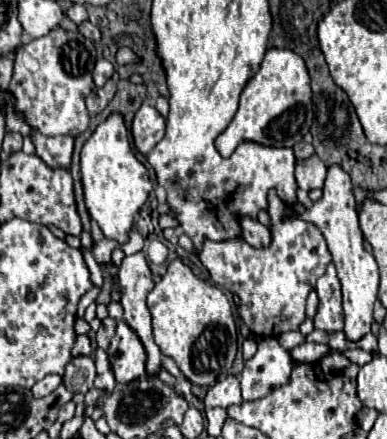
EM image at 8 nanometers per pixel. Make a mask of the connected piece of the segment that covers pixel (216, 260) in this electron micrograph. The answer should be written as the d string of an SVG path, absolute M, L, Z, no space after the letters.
M270 192L268 202L268 214L272 220L272 244L268 248L252 248L244 240L206 240L200 260L210 272L214 284L228 288L240 298L238 314L244 324L256 336L278 338L284 332L298 330L298 326L306 320L306 298L316 286L316 280L326 272L332 258L322 232L314 224L302 220L284 222L282 216L286 204L276 196L276 192Z

